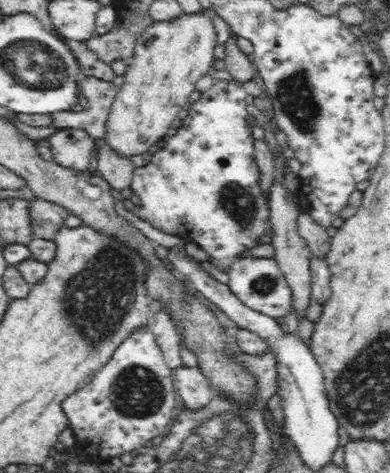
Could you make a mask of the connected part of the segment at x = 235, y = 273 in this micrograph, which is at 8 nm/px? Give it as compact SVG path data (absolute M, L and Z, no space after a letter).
M246 256L232 264L228 272L227 285L248 308L261 312L279 321L292 307L292 289L278 265L278 261L268 258Z

